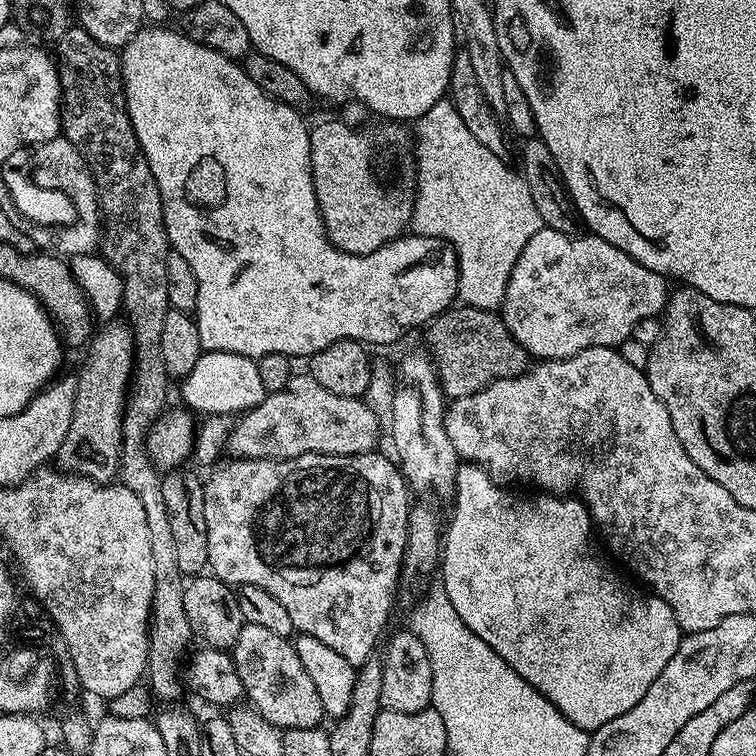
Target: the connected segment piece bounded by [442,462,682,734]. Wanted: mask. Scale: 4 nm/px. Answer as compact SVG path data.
M461 463L456 475L456 509L452 512L452 521L449 524L447 521L446 531L442 536L442 587L446 590L454 610L458 610L462 622L466 622L466 626L474 630L474 634L478 634L482 642L486 642L486 646L497 652L522 679L530 682L530 686L538 689L564 717L574 722L574 726L591 734L606 722L610 722L610 718L618 718L618 714L626 714L630 706L638 706L638 702L642 702L642 694L650 690L654 678L658 678L658 674L666 670L666 662L670 662L670 658L674 658L674 650L678 650L682 639L680 624L674 618L672 607L661 596L637 586L627 575L619 576L606 561L600 560L599 554L596 553L597 537L594 535L592 515L588 513L583 500L572 494L511 496L508 492L511 491L491 480L484 469L476 467L475 464Z

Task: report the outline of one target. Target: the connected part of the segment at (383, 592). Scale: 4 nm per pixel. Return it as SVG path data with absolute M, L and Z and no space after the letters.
M373 450L353 456L331 456L307 452L298 458L289 460L241 460L229 459L229 464L221 463L207 473L204 480L204 509L206 510L206 542L208 543L208 568L211 575L225 580L230 585L262 586L269 594L274 594L278 602L290 614L290 622L297 633L318 638L326 642L330 650L342 654L346 662L354 665L365 664L369 656L377 651L376 643L392 616L392 603L396 600L396 587L402 581L404 552L408 549L408 509L410 507L410 489L400 473L399 467L391 459L379 456Z

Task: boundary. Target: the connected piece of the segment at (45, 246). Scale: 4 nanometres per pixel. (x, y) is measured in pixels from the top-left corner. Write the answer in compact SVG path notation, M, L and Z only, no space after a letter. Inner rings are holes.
M63 135L55 136L53 140L47 140L41 144L35 145L32 158L31 178L40 187L48 187L50 190L61 191L74 204L77 211L77 220L65 227L63 230L53 230L51 227L37 227L31 233L32 243L40 250L55 250L59 255L65 258L71 258L76 255L90 255L95 253L102 244L102 217L100 214L100 199L96 193L96 183L92 177L92 171L88 169L88 164L82 158L82 154L73 146L69 140L64 139Z

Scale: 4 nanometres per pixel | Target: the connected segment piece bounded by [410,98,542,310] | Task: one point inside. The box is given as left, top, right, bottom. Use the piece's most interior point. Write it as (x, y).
(466, 196)

